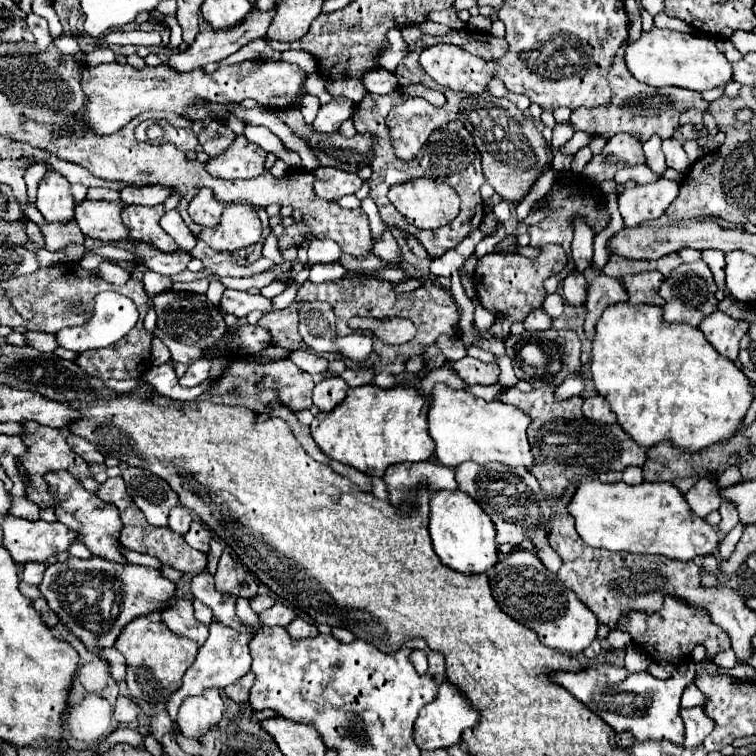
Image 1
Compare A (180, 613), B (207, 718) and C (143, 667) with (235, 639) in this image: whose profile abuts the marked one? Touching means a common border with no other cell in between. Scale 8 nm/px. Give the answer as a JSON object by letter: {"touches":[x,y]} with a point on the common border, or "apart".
{"A":{"touches":[207,636]},"B":{"touches":[195,695]},"C":{"touches":[184,674]}}

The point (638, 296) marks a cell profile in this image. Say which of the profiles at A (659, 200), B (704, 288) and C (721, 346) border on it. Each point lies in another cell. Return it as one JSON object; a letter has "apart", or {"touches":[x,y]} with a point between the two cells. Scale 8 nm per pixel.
{"A":"apart","B":{"touches":[659,293]},"C":"apart"}

